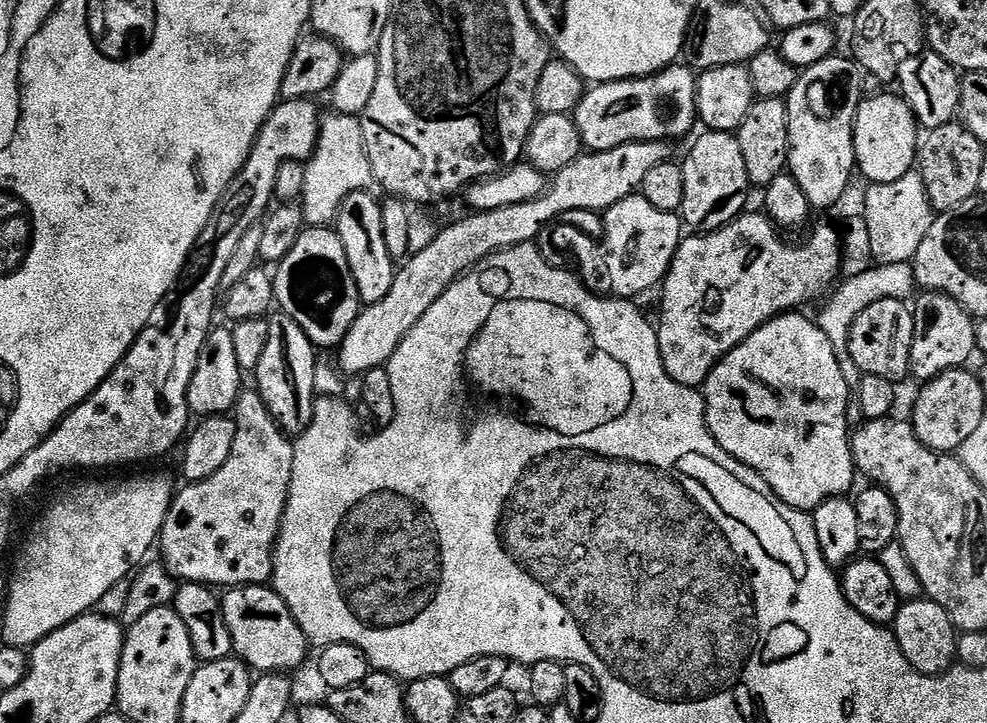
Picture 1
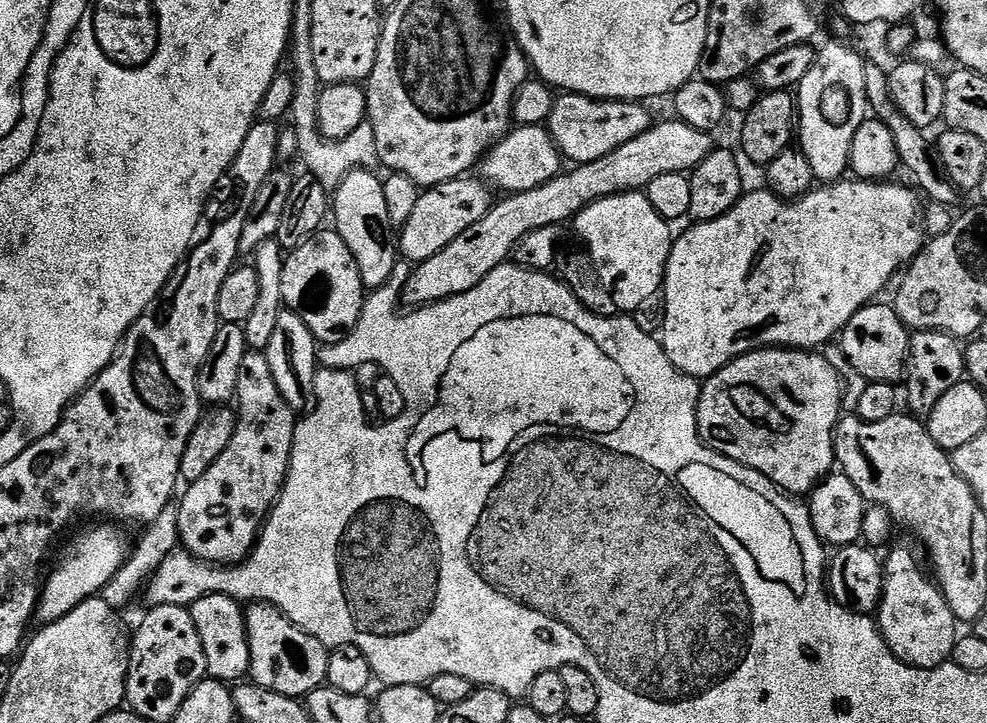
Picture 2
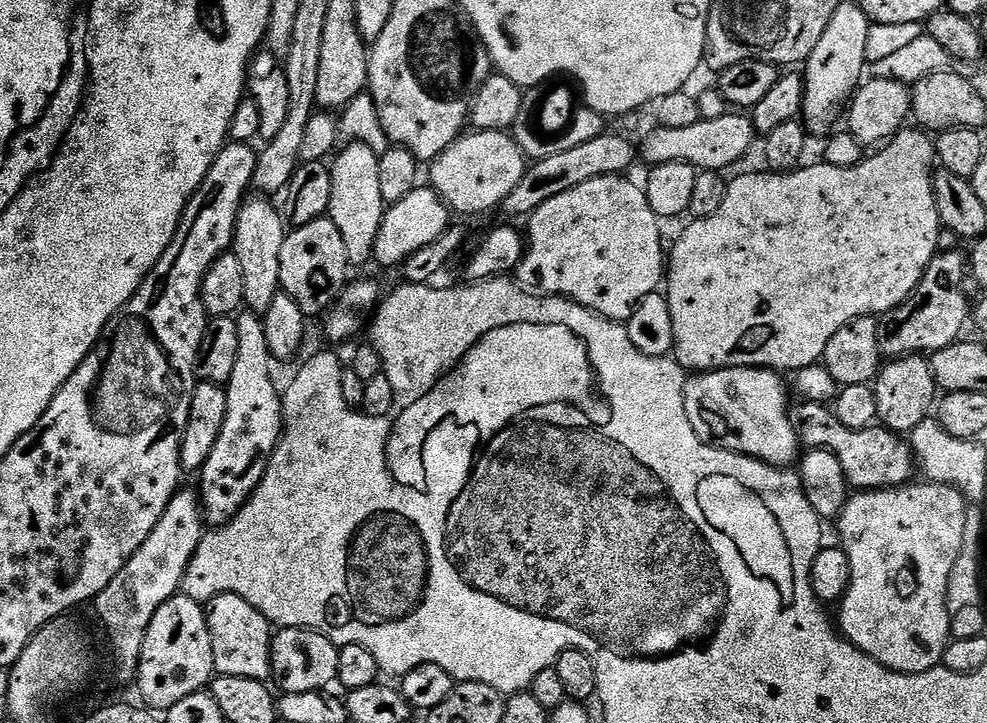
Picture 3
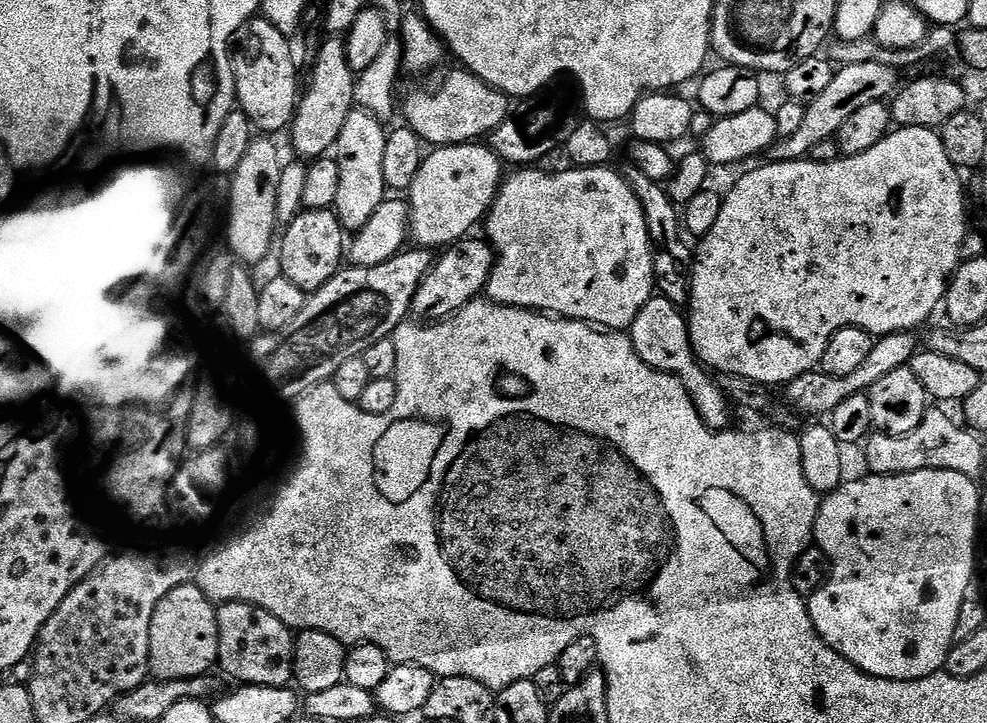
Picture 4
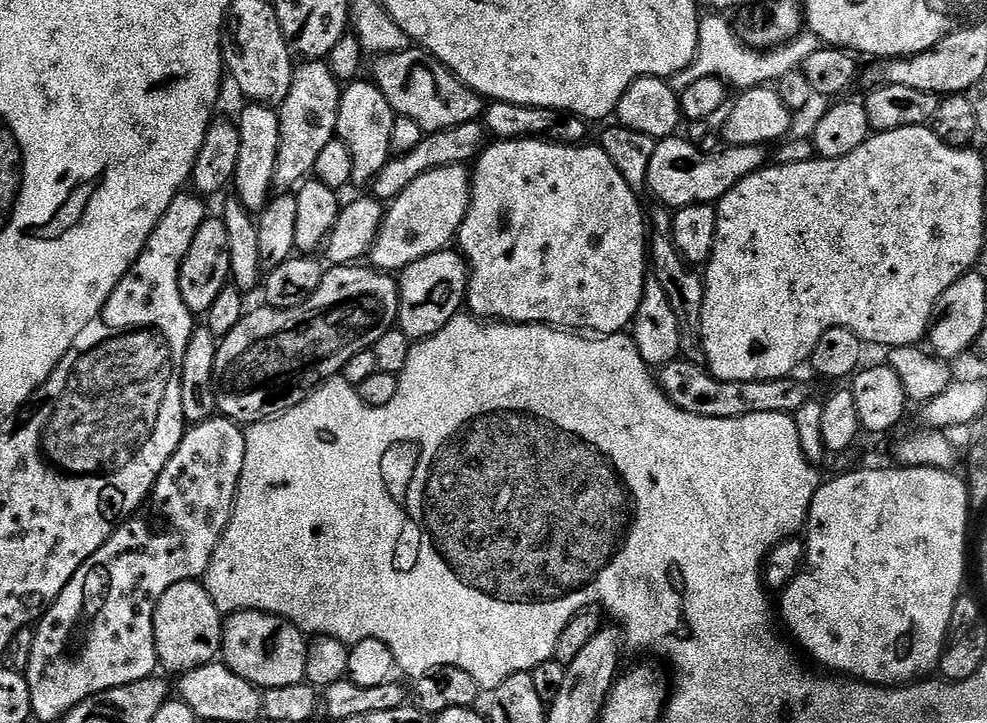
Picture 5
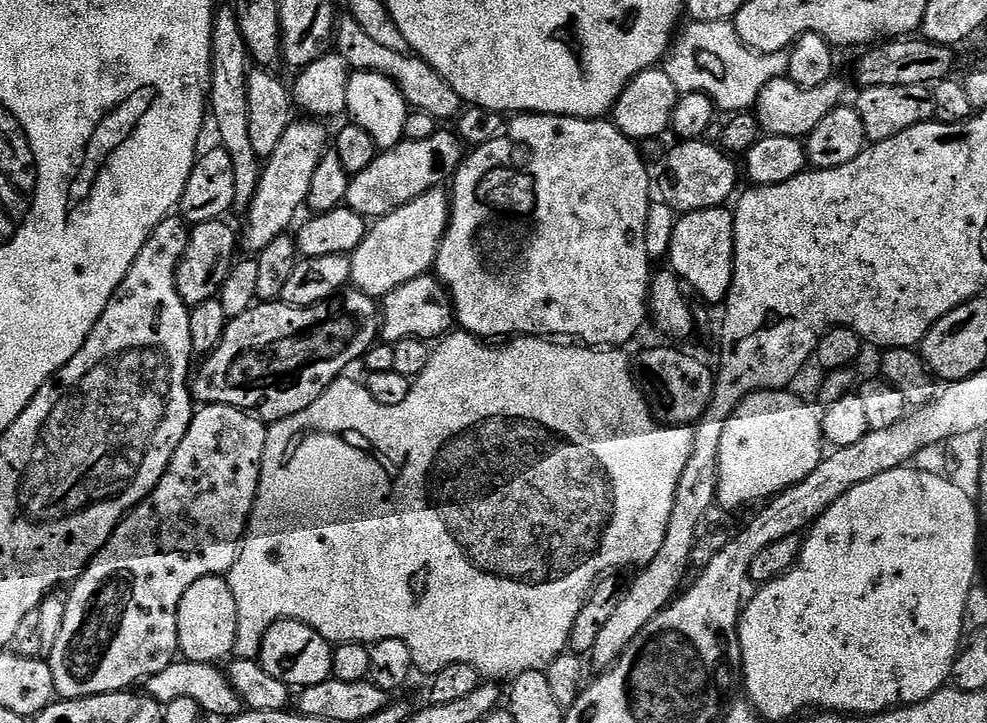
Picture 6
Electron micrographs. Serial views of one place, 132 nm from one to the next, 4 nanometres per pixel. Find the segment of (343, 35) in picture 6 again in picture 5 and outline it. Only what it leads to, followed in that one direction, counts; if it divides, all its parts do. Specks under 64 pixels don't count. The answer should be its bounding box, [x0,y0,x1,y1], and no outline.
[370,46,486,134]

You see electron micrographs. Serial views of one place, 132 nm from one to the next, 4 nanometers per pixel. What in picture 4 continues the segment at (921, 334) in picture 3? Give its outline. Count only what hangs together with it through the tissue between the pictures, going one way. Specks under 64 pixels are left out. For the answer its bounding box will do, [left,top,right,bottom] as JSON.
[782,332,918,417]

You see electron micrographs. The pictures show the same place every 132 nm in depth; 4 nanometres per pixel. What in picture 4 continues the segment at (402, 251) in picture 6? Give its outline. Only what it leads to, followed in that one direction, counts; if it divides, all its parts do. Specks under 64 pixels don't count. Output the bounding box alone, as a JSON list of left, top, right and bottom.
[406,143,502,250]

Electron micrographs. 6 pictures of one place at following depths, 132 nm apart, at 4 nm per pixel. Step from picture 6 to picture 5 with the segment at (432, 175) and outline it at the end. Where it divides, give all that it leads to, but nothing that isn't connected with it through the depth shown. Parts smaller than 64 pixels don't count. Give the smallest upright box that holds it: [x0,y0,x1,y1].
[372,121,487,202]

